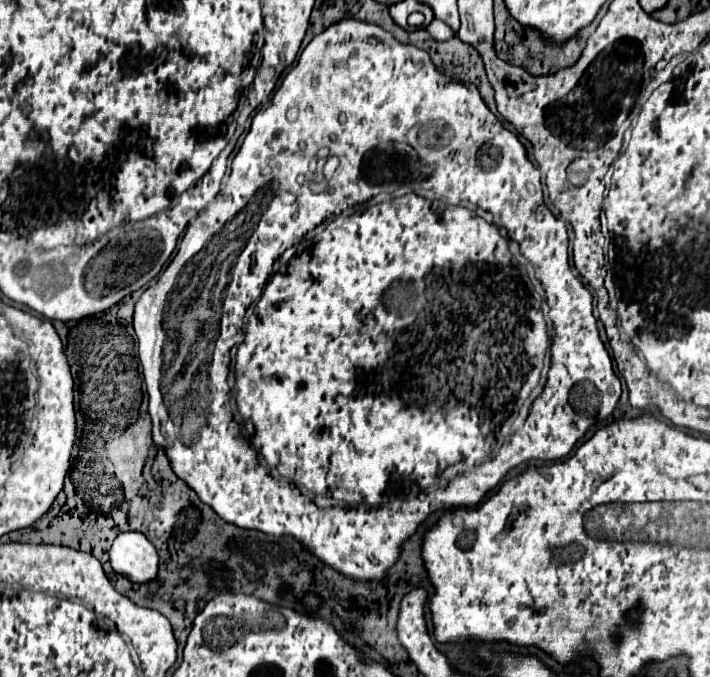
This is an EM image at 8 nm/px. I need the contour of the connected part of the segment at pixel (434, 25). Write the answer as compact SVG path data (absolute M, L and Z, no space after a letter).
M431 21L427 31L435 41L449 41L455 37L455 31L449 29L449 25L445 25L443 21Z

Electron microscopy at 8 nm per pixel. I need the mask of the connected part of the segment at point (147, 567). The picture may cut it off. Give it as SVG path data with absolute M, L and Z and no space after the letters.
M141 531L119 533L111 545L109 559L113 571L133 583L145 583L157 575L157 551Z

